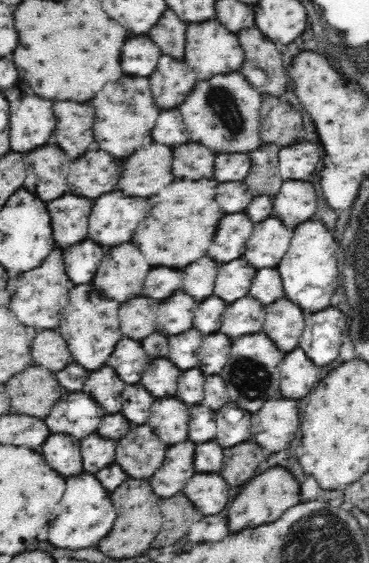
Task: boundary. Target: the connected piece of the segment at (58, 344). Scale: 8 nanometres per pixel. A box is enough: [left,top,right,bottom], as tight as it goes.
[32,331,74,371]

